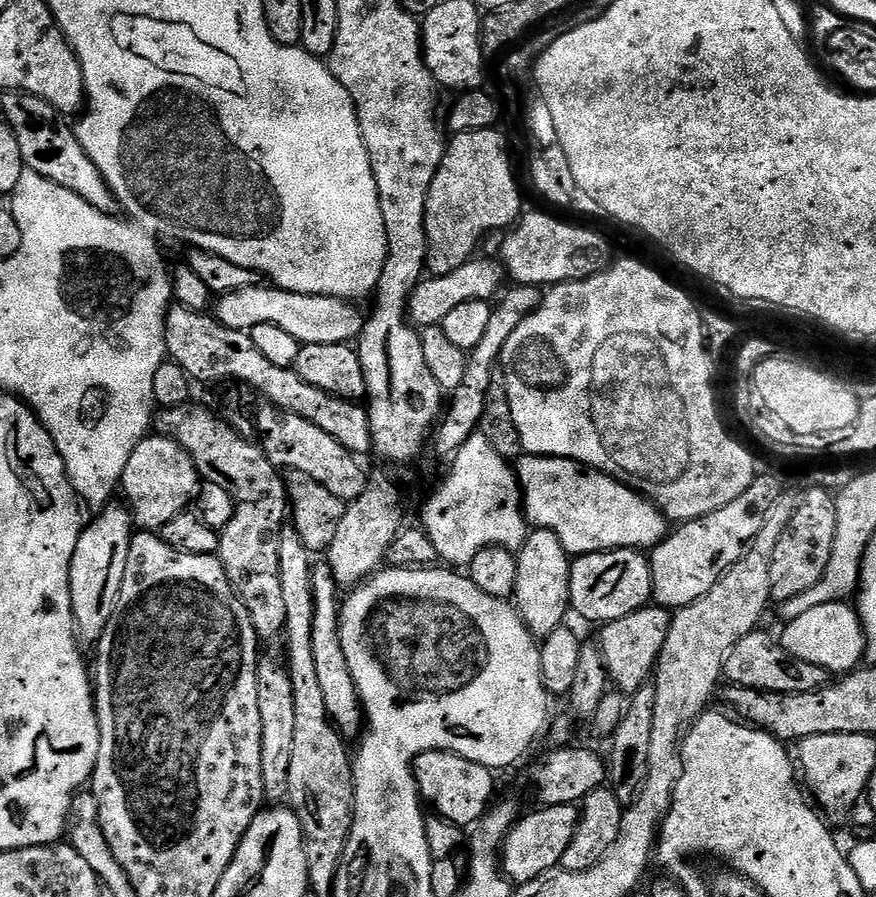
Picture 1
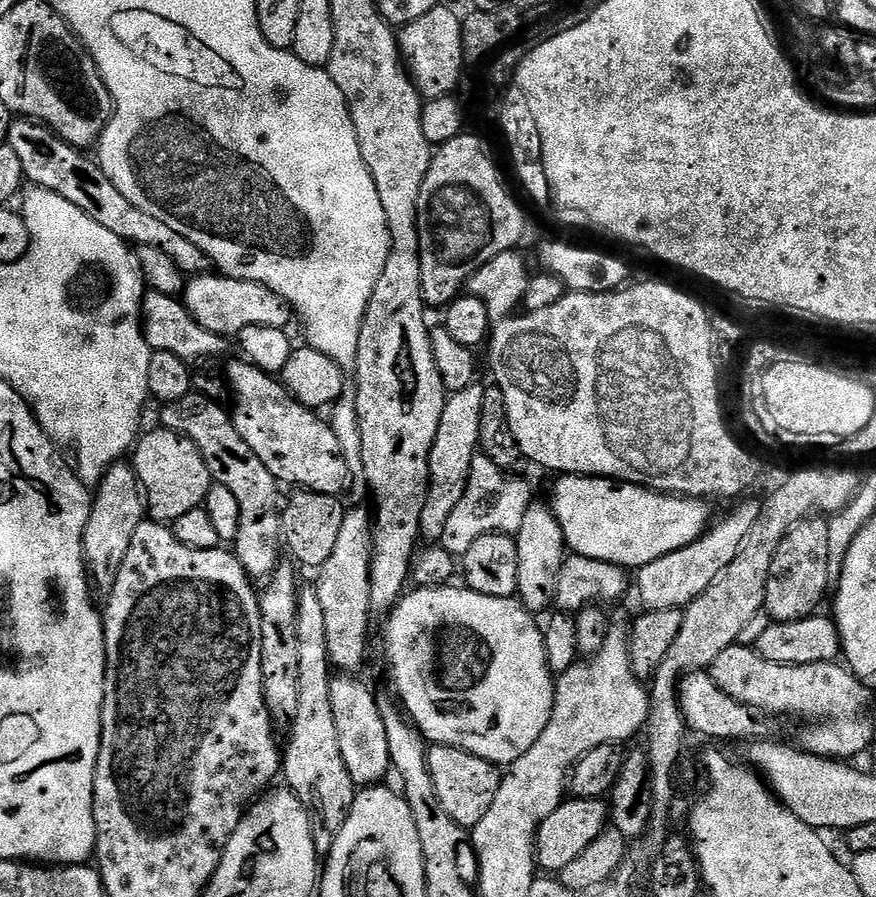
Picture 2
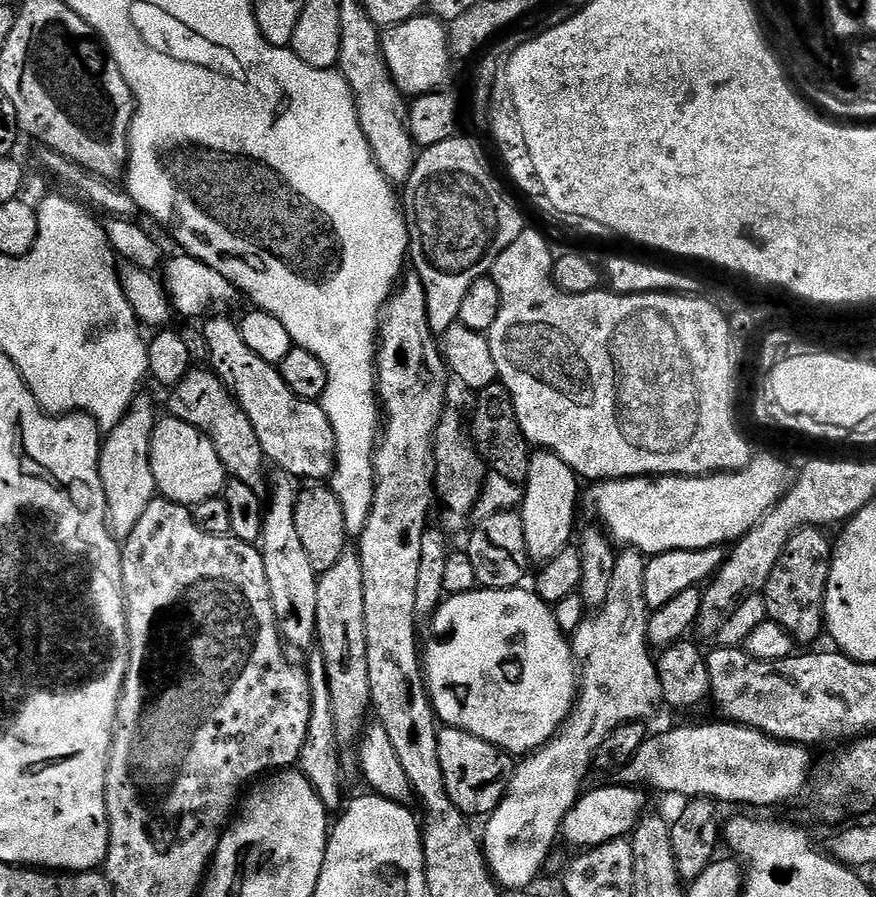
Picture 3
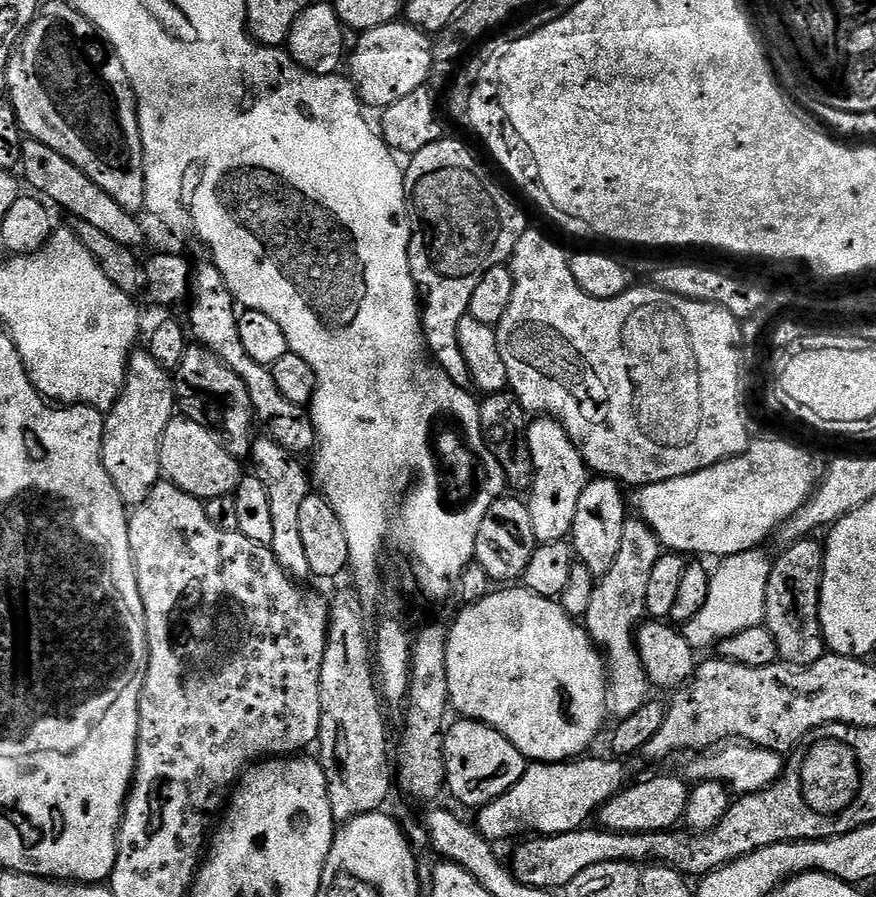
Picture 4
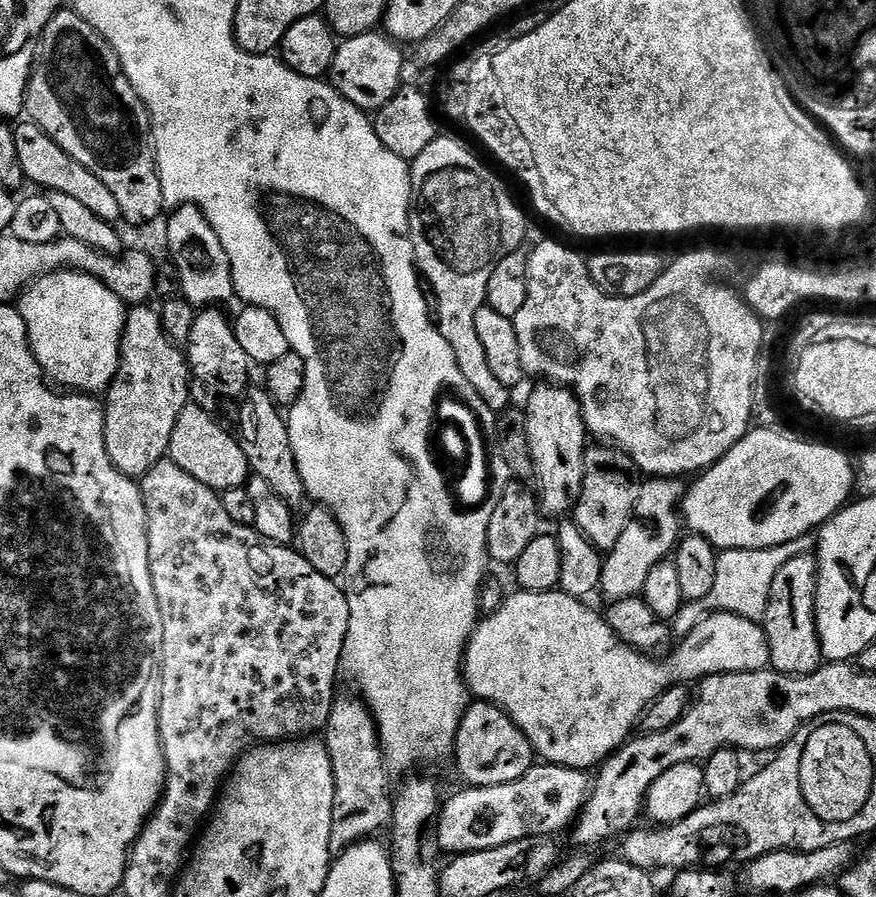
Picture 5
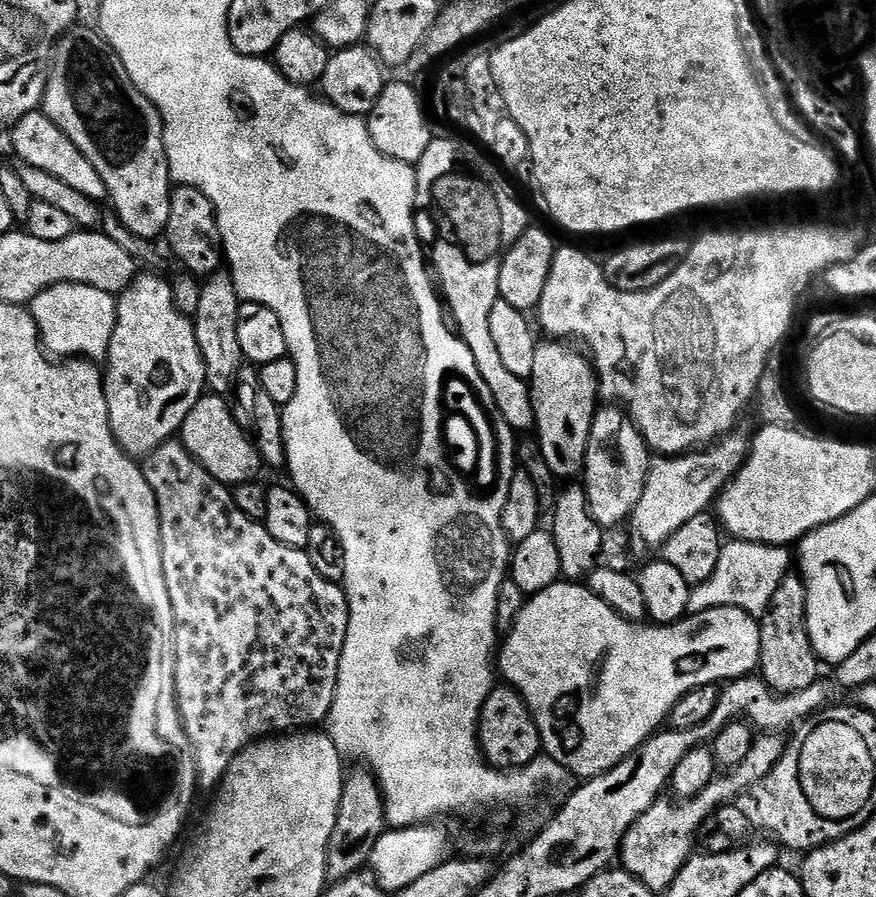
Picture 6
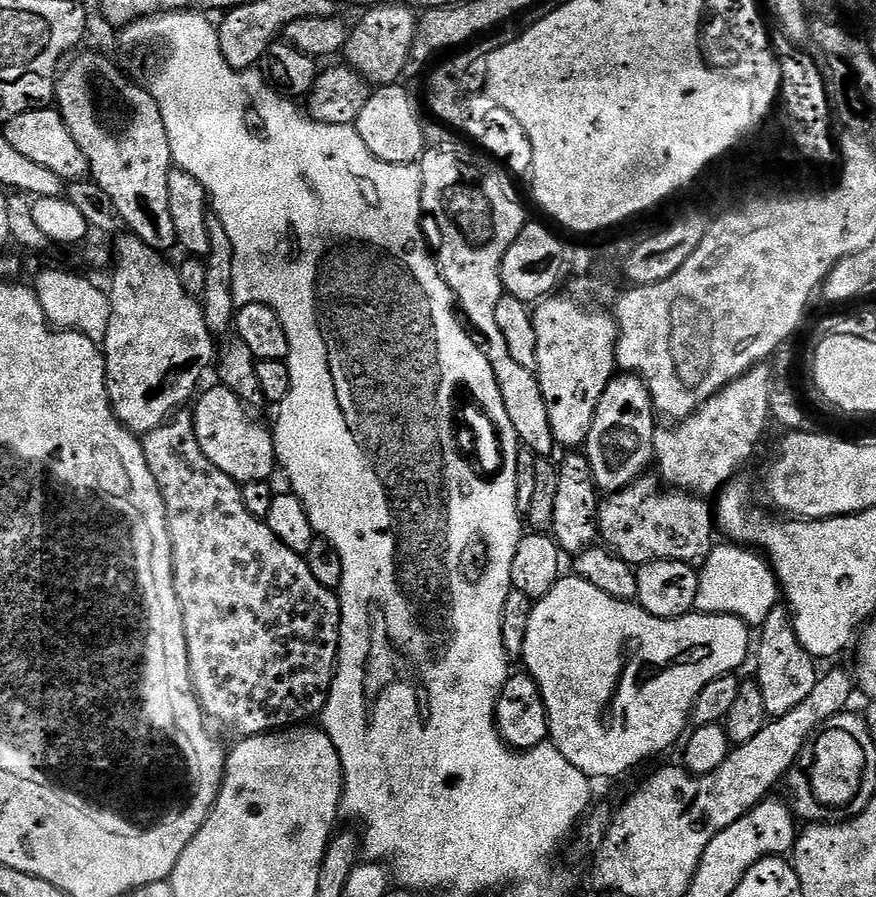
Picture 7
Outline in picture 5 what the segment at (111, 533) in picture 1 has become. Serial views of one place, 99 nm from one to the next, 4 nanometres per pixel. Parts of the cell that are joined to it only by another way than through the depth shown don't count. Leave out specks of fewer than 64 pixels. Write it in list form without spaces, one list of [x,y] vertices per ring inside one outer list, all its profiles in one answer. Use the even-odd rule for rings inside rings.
[[[136,306],[124,317],[124,333],[120,343],[120,365],[108,387],[104,409],[104,445],[112,464],[122,474],[143,478],[159,460],[168,456],[168,447],[178,414],[190,403],[190,381],[186,356],[164,332],[160,313],[152,306]]]

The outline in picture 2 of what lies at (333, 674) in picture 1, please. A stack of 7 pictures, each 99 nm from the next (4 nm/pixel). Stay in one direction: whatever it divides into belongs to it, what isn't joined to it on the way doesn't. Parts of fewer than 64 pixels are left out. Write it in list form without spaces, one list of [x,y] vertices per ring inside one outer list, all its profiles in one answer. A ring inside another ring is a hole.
[[[336,674],[331,677],[330,700],[334,706],[334,722],[338,726],[338,744],[342,746],[342,756],[346,768],[350,770],[352,781],[358,786],[376,786],[392,768],[390,742],[386,742],[386,726],[382,722],[380,701],[377,693],[372,693],[362,681],[352,674]]]

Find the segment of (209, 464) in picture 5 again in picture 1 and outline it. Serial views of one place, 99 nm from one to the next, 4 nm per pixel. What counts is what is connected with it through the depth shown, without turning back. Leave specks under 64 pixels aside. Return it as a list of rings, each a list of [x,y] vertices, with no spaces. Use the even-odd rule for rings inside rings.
[[[149,434],[130,454],[130,462],[126,462],[124,479],[122,481],[122,496],[130,509],[135,523],[144,530],[163,529],[170,518],[174,518],[178,513],[185,511],[193,503],[194,497],[202,483],[202,477],[196,471],[196,463],[190,458],[190,454],[178,442],[174,442],[169,436],[159,434]]]

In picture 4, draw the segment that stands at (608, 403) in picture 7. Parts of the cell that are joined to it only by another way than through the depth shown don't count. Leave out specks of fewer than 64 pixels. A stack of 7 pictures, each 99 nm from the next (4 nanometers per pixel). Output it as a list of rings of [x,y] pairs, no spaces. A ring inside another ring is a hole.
[[[592,478],[582,490],[582,498],[578,498],[578,514],[574,514],[570,543],[575,559],[598,578],[608,573],[610,566],[614,566],[618,546],[622,546],[622,530],[630,518],[630,504],[624,501],[623,491],[625,489],[618,480]]]

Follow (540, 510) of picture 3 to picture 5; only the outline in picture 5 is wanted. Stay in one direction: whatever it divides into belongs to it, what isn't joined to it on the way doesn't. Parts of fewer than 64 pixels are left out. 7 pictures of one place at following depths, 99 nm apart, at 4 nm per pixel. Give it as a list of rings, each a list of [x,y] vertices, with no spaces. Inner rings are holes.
[[[547,382],[535,386],[537,388],[528,396],[524,425],[530,454],[534,458],[534,480],[540,483],[538,503],[545,517],[564,516],[567,512],[569,515],[575,509],[582,490],[584,458],[590,444],[590,433],[584,425],[584,411],[580,409],[580,402],[571,388]]]

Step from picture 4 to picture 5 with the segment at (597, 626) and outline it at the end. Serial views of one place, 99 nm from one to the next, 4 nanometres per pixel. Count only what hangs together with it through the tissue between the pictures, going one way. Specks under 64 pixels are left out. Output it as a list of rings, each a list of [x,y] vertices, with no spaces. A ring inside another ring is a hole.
[[[648,478],[643,482],[645,484],[639,485],[636,494],[636,509],[632,515],[632,521],[626,526],[626,530],[622,530],[622,538],[618,538],[615,546],[604,556],[600,592],[608,602],[640,596],[646,586],[646,574],[650,574],[650,570],[654,570],[654,566],[658,566],[673,555],[682,536],[682,516],[678,509],[684,499],[685,485],[676,478]]]

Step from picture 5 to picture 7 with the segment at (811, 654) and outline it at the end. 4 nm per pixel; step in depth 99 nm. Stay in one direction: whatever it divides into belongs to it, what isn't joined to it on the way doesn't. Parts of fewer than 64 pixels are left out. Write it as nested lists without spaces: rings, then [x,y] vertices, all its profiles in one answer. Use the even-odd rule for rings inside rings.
[[[777,606],[766,618],[766,622],[759,625],[760,645],[755,645],[754,660],[756,656],[756,673],[754,679],[757,686],[762,690],[762,702],[766,706],[769,717],[775,718],[782,714],[790,714],[794,706],[799,706],[803,700],[814,694],[814,686],[818,679],[816,672],[817,661],[798,642],[796,628],[792,624],[792,614],[787,607]]]

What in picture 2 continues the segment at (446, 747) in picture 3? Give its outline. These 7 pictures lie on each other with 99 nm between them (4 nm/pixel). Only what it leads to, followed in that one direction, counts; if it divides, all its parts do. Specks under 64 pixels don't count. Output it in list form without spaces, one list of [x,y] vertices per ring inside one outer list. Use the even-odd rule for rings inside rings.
[[[432,744],[428,749],[428,769],[434,778],[437,798],[442,806],[446,806],[446,812],[465,830],[475,828],[478,822],[482,822],[482,818],[486,818],[486,810],[490,810],[490,802],[494,802],[494,794],[498,794],[502,779],[501,769],[497,765],[470,754],[463,748]]]

